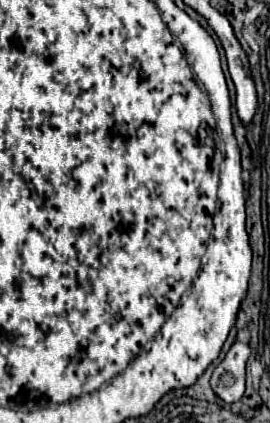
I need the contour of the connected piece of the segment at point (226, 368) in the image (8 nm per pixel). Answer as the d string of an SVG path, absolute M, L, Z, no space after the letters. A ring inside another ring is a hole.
M234 342L226 358L216 366L212 374L212 390L224 402L232 404L242 398L246 388L246 363L250 356L250 346Z

